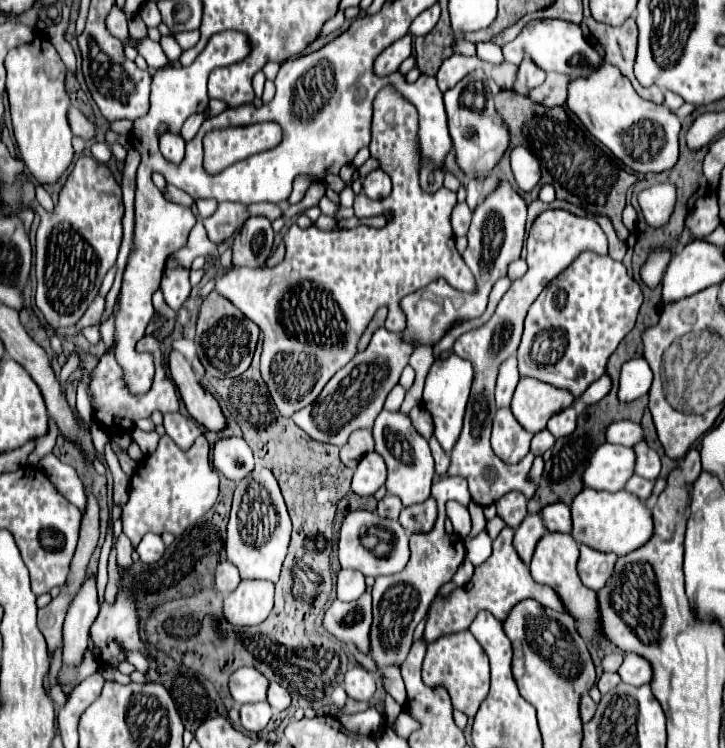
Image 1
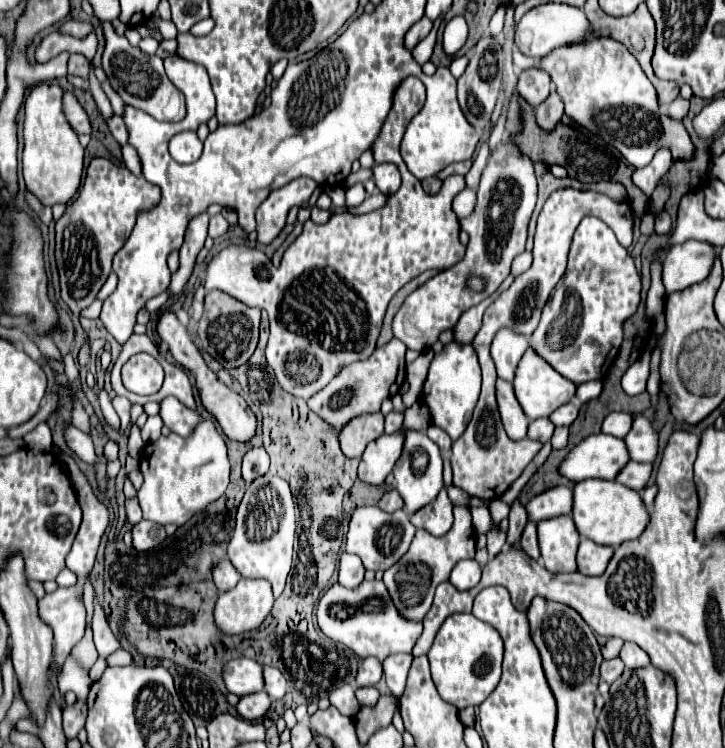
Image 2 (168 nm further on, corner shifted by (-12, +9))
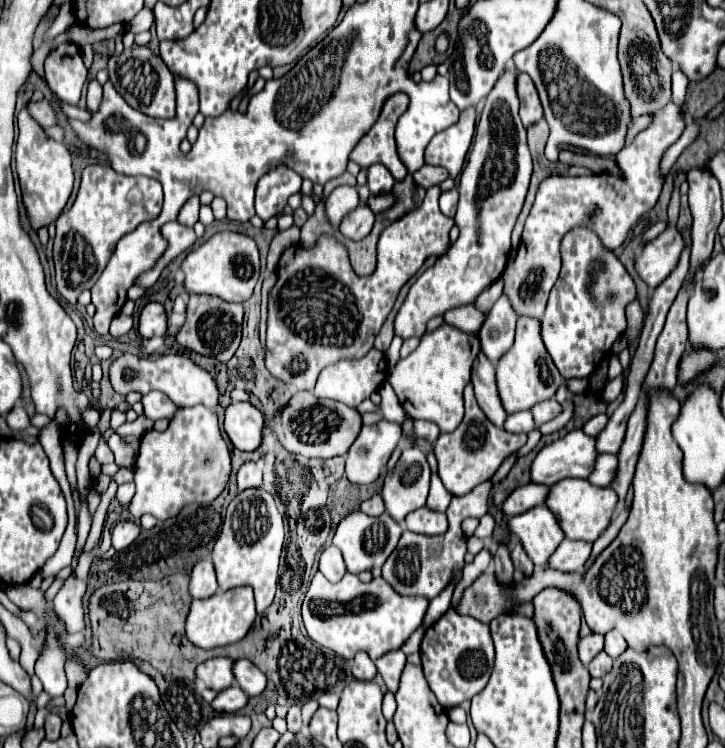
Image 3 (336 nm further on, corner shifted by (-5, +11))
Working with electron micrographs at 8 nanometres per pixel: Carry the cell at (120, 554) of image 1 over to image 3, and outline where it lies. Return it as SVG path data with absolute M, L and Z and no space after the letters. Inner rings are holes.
M133 482L121 484L119 490L117 490L117 500L119 500L119 504L121 504L121 506L129 504L131 498L133 498L133 494L135 494L135 484L133 484Z

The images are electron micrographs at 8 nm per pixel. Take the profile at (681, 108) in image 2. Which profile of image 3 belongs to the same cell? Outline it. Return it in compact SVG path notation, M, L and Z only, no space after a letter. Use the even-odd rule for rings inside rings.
M641 116L632 122L630 128L627 130L626 140L631 141L639 132L645 129L645 126L649 124L651 116Z

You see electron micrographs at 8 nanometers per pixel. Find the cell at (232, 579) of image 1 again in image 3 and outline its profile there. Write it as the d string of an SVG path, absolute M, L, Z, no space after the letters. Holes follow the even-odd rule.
M199 560L191 574L189 574L189 596L193 600L203 600L213 596L219 590L217 578L213 572L213 562L211 560Z

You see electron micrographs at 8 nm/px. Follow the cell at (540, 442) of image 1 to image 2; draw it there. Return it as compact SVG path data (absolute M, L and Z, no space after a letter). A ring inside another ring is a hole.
M540 418L540 420L532 420L530 428L528 428L528 438L538 440L538 442L550 442L552 434L554 434L554 424L548 418Z

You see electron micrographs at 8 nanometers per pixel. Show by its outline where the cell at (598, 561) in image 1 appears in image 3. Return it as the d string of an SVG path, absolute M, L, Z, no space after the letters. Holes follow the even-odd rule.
M563 540L553 556L549 558L547 566L559 572L575 572L581 568L591 554L591 544L589 542L577 542L577 540Z

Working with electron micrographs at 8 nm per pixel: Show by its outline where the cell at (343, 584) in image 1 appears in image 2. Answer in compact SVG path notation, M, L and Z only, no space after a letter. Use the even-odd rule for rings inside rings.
M342 554L340 558L340 568L338 568L338 582L346 588L358 588L364 580L366 568L362 566L360 558L356 558L354 554Z

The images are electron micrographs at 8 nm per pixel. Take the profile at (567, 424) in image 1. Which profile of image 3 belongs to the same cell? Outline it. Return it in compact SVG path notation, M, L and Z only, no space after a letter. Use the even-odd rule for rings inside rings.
M549 398L545 402L539 402L531 408L531 414L533 414L533 420L537 426L553 420L557 414L561 412L561 404L555 400L555 398Z

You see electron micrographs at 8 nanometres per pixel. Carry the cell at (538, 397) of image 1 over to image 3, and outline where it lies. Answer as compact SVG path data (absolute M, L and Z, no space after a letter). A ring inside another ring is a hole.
M519 316L515 342L497 362L497 390L499 390L499 398L501 398L505 412L513 414L513 412L529 410L533 408L533 404L549 400L557 392L561 380L563 378L559 370L555 368L541 340L541 322L537 318Z

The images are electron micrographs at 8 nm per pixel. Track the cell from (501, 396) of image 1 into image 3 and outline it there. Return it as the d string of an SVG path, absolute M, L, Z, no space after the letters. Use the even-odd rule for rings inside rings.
M501 294L501 298L493 304L483 328L479 330L483 352L489 356L491 362L497 362L511 348L515 336L515 320L517 314L509 298Z

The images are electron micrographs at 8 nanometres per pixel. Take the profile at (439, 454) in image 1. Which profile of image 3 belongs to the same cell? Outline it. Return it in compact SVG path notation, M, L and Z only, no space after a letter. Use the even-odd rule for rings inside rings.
M413 420L413 430L415 430L415 434L417 434L419 438L427 440L429 444L433 444L433 442L437 440L437 436L439 436L437 424L427 422L427 420Z

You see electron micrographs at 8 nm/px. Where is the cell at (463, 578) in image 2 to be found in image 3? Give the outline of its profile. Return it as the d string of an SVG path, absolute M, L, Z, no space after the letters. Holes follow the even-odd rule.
M457 576L457 580L453 580L453 584L449 584L449 588L445 588L445 592L441 596L437 596L437 598L431 600L431 604L427 608L427 614L423 618L423 628L429 628L433 622L437 622L449 610L449 606L451 606L451 594L453 594L453 588L459 582L459 578L461 576Z

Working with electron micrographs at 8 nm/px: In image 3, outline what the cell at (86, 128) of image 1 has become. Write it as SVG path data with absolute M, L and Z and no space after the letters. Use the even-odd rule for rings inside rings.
M41 100L41 102L27 102L25 108L29 110L31 118L37 120L37 124L41 126L55 126L57 118L55 118L55 110L51 108L49 100Z

